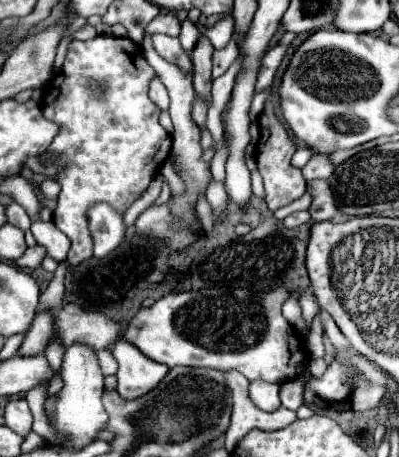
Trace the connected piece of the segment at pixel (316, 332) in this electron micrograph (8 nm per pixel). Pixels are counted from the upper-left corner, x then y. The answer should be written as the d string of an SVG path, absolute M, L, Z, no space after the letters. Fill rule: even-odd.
M316 316L316 320L312 322L310 334L306 338L306 348L308 348L308 356L310 360L318 360L324 358L324 344L322 344L322 324L320 318Z

